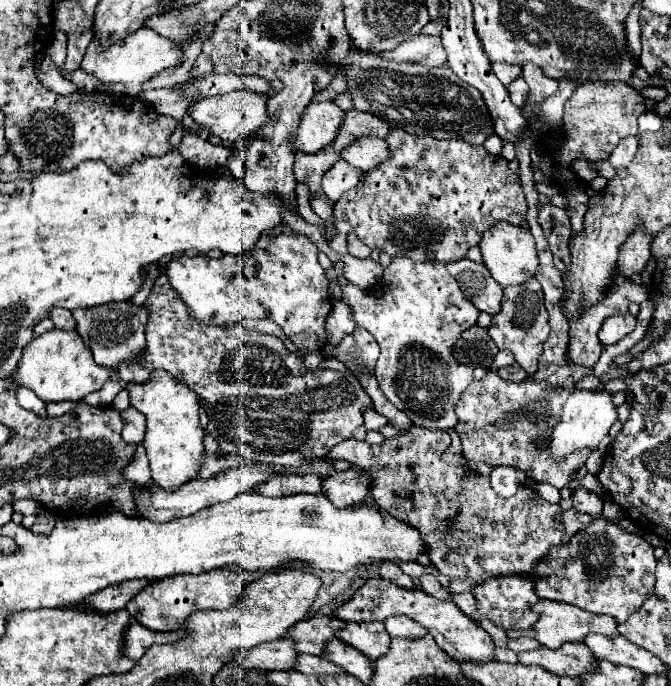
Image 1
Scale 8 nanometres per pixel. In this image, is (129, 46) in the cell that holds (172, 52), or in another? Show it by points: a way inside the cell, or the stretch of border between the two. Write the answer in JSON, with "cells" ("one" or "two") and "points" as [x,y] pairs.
{"cells":"one","points":[[159,55]]}

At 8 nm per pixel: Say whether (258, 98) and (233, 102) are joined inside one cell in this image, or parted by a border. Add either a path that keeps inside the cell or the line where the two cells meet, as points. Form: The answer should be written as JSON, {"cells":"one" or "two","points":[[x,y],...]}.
{"cells":"one","points":[[246,100]]}

